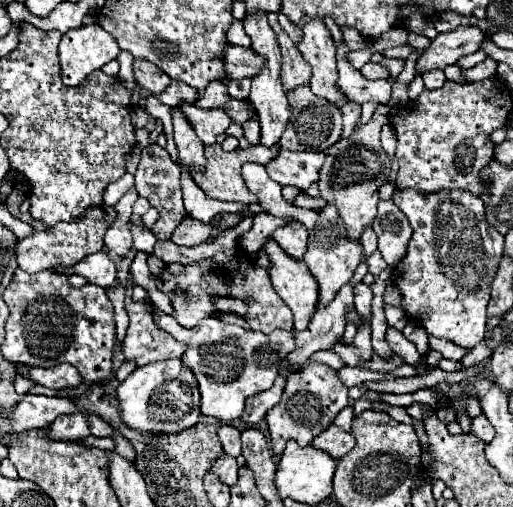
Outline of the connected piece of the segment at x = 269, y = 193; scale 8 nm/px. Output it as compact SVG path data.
M244 164L242 166L242 178L250 192L254 192L260 198L260 206L270 212L272 216L292 216L296 220L308 220L308 228L314 226L318 212L316 210L302 210L292 204L288 204L282 198L282 186L274 182L262 164Z

